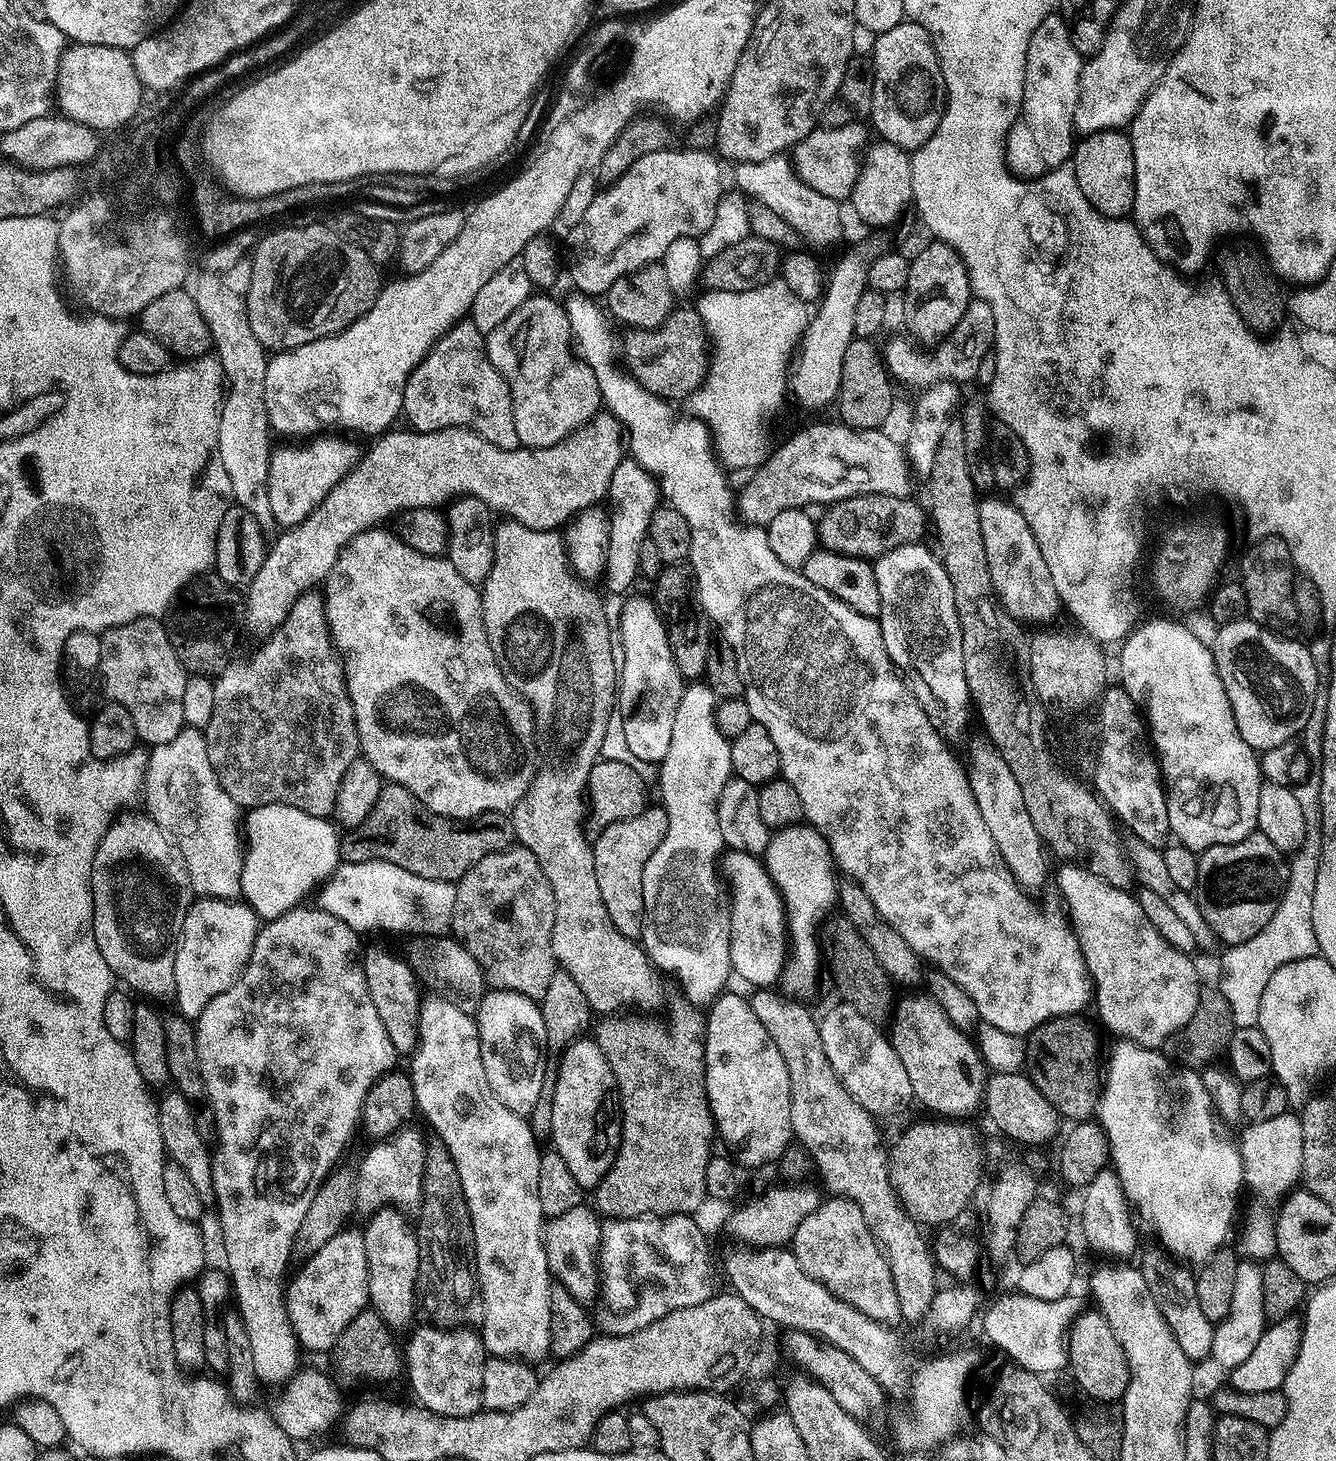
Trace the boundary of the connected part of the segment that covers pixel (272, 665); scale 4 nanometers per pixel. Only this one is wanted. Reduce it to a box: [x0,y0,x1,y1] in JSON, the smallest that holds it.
[202,590,360,817]

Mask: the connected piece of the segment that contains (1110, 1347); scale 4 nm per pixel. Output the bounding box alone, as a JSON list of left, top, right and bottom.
[1068,1310,1130,1401]

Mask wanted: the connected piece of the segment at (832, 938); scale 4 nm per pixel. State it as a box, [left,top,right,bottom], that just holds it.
[822,914,893,1026]

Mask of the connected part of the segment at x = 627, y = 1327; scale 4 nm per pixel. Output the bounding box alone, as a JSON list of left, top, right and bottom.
[594,1214,712,1334]

